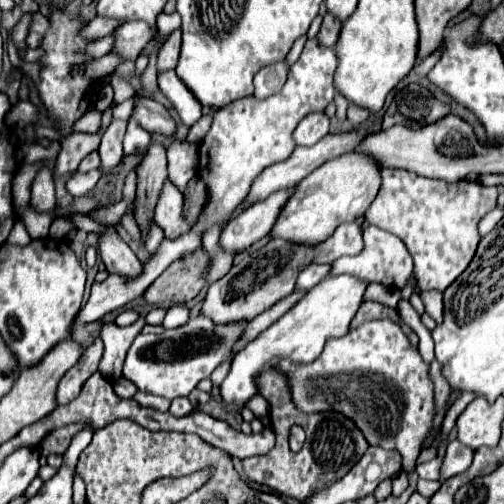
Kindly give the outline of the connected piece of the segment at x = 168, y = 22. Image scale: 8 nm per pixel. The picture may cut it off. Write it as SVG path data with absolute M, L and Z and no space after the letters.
M177 12L172 14L161 13L157 17L158 31L165 37L179 29L181 27L181 23L181 17Z

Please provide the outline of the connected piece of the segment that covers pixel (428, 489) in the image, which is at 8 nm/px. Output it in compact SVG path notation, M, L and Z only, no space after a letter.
M419 479L417 483L417 492L429 499L440 487L441 482L439 481Z

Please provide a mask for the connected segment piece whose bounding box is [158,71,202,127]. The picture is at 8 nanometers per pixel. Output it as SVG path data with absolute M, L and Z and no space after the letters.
M176 71L160 73L158 75L158 85L160 85L160 91L174 105L180 121L186 127L192 127L200 119L200 115L202 115L202 105L194 97L194 93L182 83L182 79L176 75Z

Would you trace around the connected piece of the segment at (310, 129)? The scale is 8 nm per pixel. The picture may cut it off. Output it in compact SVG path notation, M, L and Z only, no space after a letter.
M310 113L298 123L298 127L292 133L292 139L296 147L310 147L328 133L328 127L330 127L330 121L324 113Z

